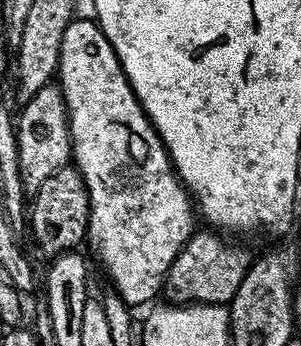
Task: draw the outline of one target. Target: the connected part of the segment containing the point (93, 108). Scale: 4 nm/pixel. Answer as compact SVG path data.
M73 19L70 27L66 27L66 35L62 35L58 84L68 109L71 160L82 175L88 192L87 244L92 244L93 251L100 256L112 280L111 288L119 293L120 298L130 307L144 305L163 290L168 269L197 228L194 202L172 168L172 161L152 121L138 103L114 47L110 47L110 39L106 39L95 20Z

